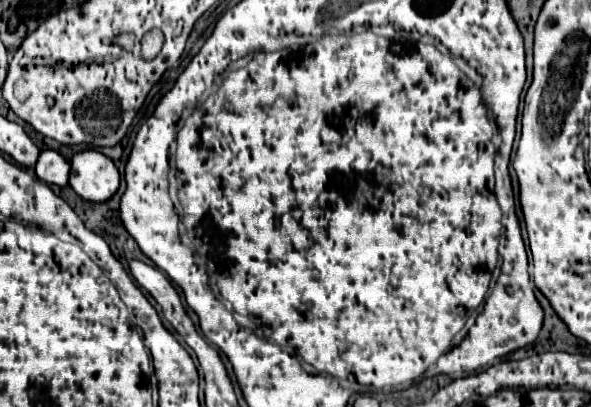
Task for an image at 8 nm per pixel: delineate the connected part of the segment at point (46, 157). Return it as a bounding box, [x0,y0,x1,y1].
[36,150,70,186]

